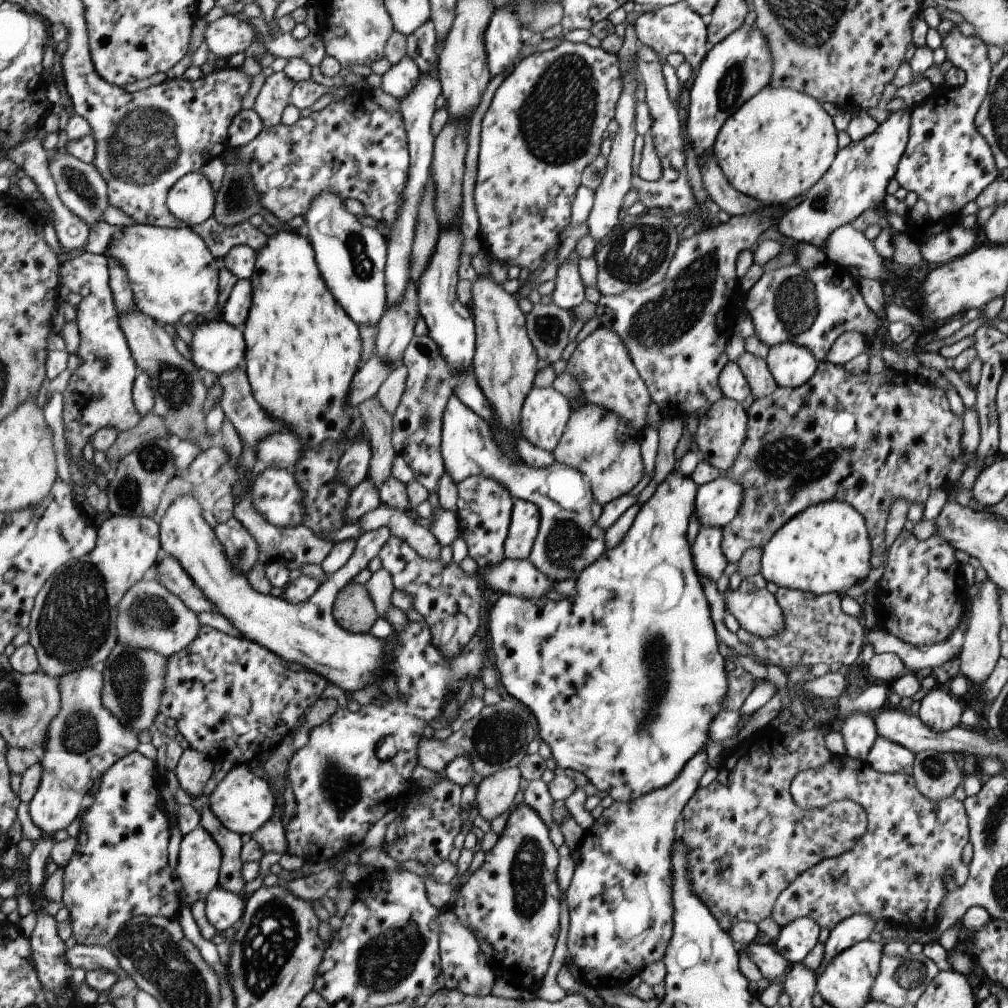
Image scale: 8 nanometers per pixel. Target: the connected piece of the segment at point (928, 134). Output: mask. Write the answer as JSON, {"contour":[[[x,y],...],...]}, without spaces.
{"contour":[[[954,24],[948,34],[941,38],[940,46],[945,51],[945,59],[951,62],[953,67],[963,70],[965,82],[959,88],[939,87],[932,89],[922,102],[910,108],[908,139],[894,174],[899,188],[905,191],[912,190],[917,195],[916,202],[904,215],[907,227],[903,232],[918,246],[921,246],[930,236],[936,235],[940,231],[949,230],[952,226],[957,226],[957,222],[961,222],[963,217],[961,215],[963,205],[970,200],[974,201],[975,196],[987,184],[991,184],[999,173],[995,168],[989,145],[981,134],[977,133],[974,123],[974,116],[988,87],[992,67],[986,55],[985,44],[975,35],[971,37],[962,36],[958,26]]]}

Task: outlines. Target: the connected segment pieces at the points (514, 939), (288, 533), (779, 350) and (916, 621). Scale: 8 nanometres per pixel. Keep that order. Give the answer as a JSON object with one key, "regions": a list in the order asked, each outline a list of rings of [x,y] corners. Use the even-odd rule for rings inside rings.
{"regions":[[[[524,802],[516,805],[508,815],[492,848],[484,852],[484,861],[459,890],[453,905],[457,920],[477,938],[489,942],[496,958],[509,970],[513,984],[533,990],[540,984],[555,950],[559,928],[559,898],[563,898],[556,881],[559,857],[548,835],[548,826],[539,815]]],[[[249,489],[233,506],[234,516],[237,517],[243,526],[251,533],[259,545],[259,561],[264,565],[275,563],[286,564],[290,570],[303,568],[305,564],[321,564],[333,550],[333,541],[328,541],[323,537],[315,534],[312,528],[301,525],[290,527],[278,527],[269,522],[256,509],[254,503],[253,490]]],[[[791,342],[769,347],[764,361],[776,386],[786,389],[807,382],[817,368],[817,360],[810,351]]],[[[901,529],[886,550],[886,561],[881,578],[873,591],[873,607],[877,623],[883,631],[891,633],[903,642],[920,647],[942,643],[960,623],[969,608],[968,587],[961,573],[961,566],[955,558],[955,550],[944,539],[931,535],[926,540],[918,540],[911,531]]]]}

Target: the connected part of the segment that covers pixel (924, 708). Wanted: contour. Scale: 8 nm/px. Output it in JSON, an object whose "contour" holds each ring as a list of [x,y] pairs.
{"contour":[[[934,686],[920,699],[917,716],[935,732],[943,732],[960,722],[964,704]]]}

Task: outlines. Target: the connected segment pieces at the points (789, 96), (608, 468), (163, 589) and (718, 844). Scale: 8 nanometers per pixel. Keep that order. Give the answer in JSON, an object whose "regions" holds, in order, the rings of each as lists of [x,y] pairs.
{"regions":[[[[763,87],[748,98],[721,125],[712,154],[727,182],[737,192],[767,206],[781,206],[789,198],[809,190],[829,168],[836,155],[836,131],[831,117],[816,100],[789,87]]],[[[566,371],[557,375],[550,386],[567,400],[578,400],[578,408],[570,412],[558,444],[552,450],[554,460],[578,470],[590,486],[595,502],[601,506],[627,494],[644,474],[638,445],[641,433],[629,428],[613,413],[587,403],[576,380]]],[[[148,572],[143,580],[133,585],[119,604],[117,621],[118,642],[143,650],[157,651],[169,658],[184,652],[200,634],[201,622],[197,612],[170,591],[152,572]]],[[[767,726],[752,732],[748,737],[739,741],[730,752],[722,755],[719,766],[716,766],[715,778],[705,787],[698,786],[691,798],[685,803],[681,811],[683,819],[683,832],[681,832],[680,841],[684,843],[688,856],[688,878],[692,891],[701,899],[701,902],[709,909],[717,924],[727,933],[730,928],[739,921],[749,921],[753,924],[761,922],[764,918],[770,916],[774,902],[782,890],[804,870],[811,868],[820,860],[829,857],[836,857],[853,848],[858,838],[867,830],[865,811],[855,804],[852,800],[843,799],[842,801],[833,801],[820,809],[803,810],[799,808],[791,798],[789,787],[796,782],[798,774],[807,769],[825,764],[830,759],[830,752],[824,745],[825,731],[823,728],[817,728],[812,731],[800,731],[797,734],[785,733],[781,735],[776,731],[775,726]]]]}

